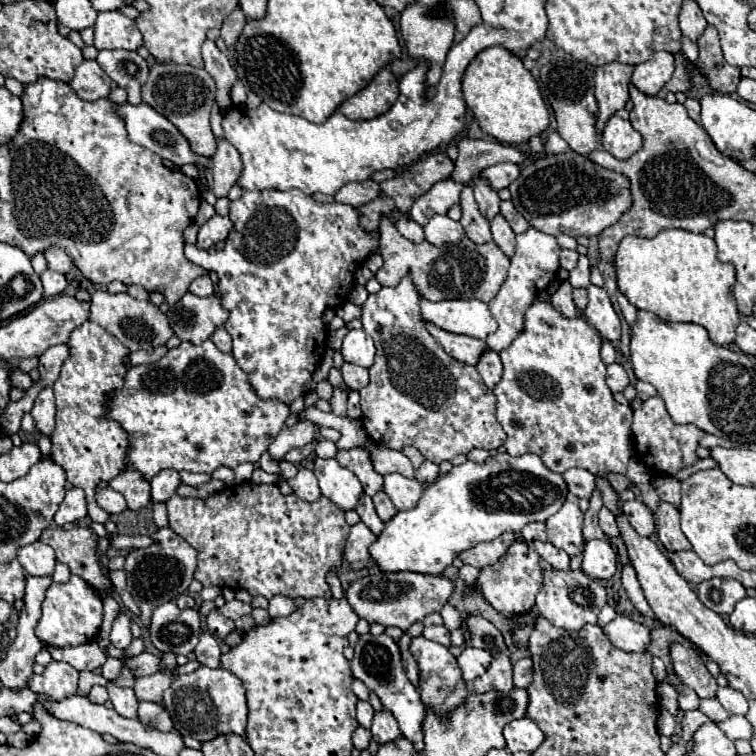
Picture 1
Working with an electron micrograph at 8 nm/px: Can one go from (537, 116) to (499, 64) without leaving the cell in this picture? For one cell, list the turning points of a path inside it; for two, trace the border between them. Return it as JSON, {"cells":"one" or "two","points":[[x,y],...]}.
{"cells":"one","points":[[514,78]]}

